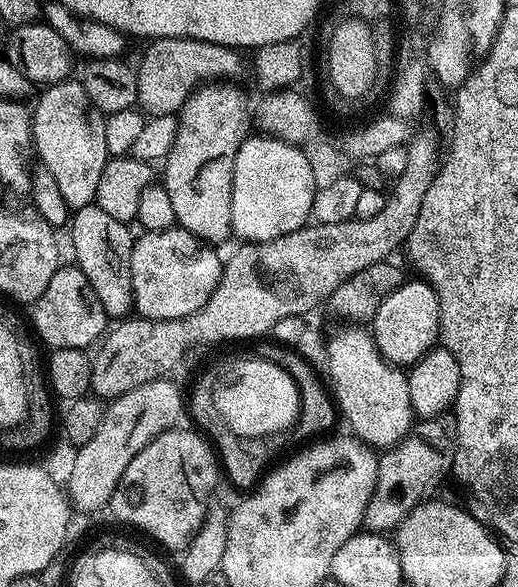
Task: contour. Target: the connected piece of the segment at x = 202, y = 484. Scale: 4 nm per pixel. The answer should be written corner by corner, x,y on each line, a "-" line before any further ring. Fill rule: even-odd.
196,429
164,430
131,464
113,493
111,511
121,522
138,526
169,550
184,551
199,532
209,511
213,489
219,478
219,459
210,443

